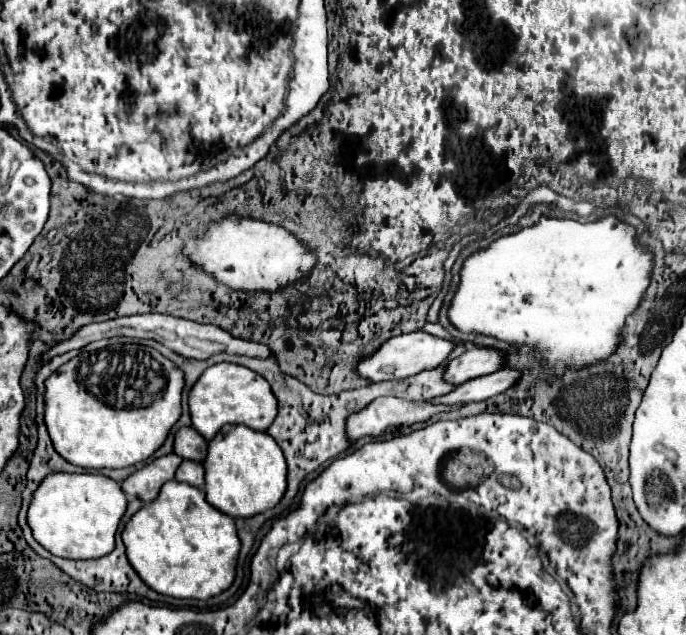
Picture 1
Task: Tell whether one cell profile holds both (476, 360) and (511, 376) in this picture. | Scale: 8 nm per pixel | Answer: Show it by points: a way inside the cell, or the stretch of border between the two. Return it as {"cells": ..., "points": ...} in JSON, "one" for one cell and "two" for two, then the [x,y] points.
{"cells":"two","points":[[458,385],[464,384],[467,380],[479,378],[479,376],[498,372],[503,368]]}

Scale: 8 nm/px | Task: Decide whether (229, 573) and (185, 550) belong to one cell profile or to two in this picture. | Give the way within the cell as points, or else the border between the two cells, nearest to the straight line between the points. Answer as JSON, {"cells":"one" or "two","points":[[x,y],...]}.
{"cells":"one","points":[[206,555],[194,557]]}

